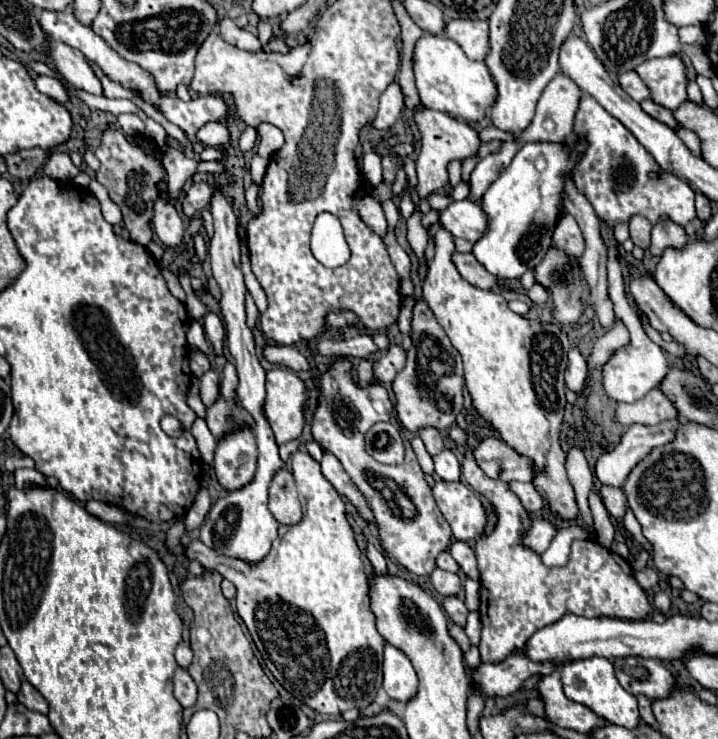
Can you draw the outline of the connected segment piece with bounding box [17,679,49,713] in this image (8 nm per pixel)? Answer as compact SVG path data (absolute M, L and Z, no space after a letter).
M27 679L21 681L21 689L17 693L17 699L19 699L19 703L23 703L25 707L29 707L33 711L39 711L39 713L47 713L49 711L49 705L47 703L43 705L41 693Z

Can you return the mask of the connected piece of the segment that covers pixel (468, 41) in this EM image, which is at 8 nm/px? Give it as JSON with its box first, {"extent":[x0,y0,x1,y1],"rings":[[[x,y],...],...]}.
{"extent":[443,19,489,61],"rings":[[[451,19],[445,23],[443,35],[455,41],[469,59],[483,61],[489,51],[489,25],[479,19]]]}

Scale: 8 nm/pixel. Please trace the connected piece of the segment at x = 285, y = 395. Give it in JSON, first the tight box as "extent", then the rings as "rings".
{"extent":[263,367,305,445],"rings":[[[273,367],[267,371],[267,397],[263,403],[263,415],[275,433],[277,445],[297,439],[303,431],[303,403],[305,387],[287,369]]]}

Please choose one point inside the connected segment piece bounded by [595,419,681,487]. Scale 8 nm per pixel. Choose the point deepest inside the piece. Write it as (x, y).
(612, 468)

